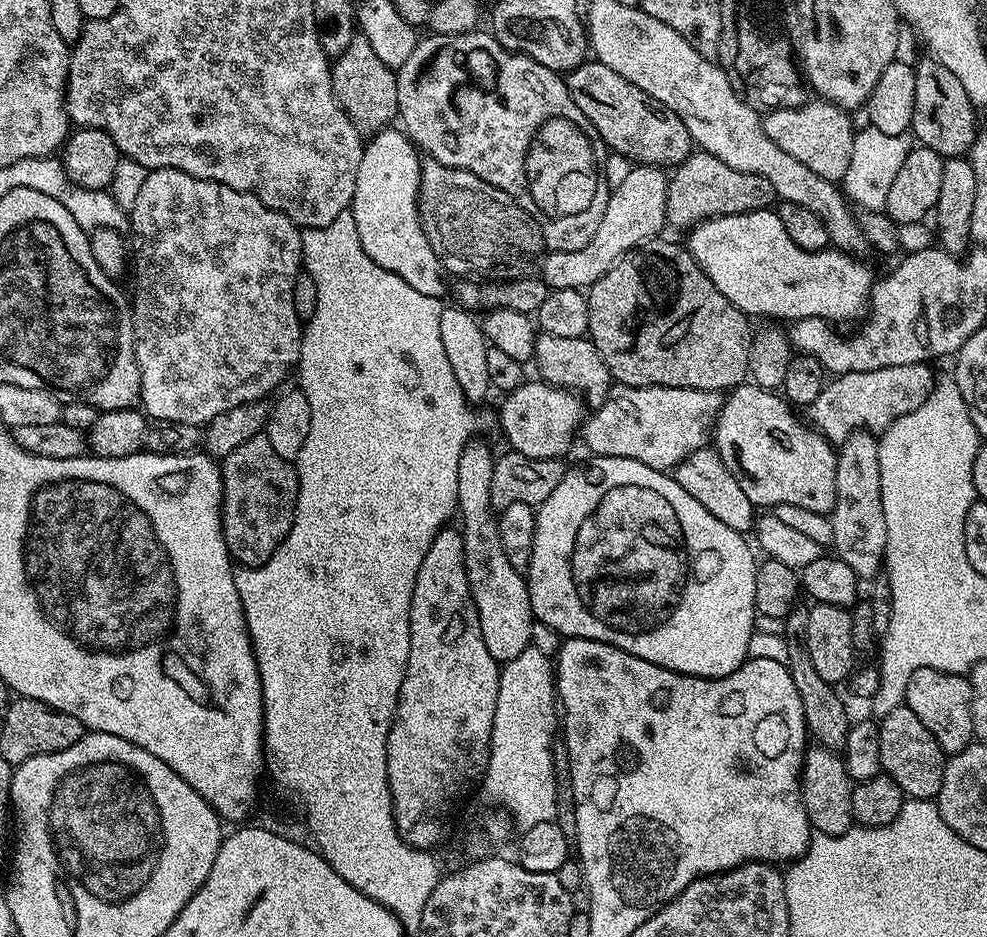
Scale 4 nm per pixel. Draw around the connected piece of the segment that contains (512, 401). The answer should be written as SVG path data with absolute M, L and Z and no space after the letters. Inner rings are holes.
M539 378L529 379L518 390L507 393L503 397L504 405L500 408L500 428L508 439L507 447L518 454L526 454L526 458L550 458L558 460L567 457L572 448L572 439L577 439L582 428L582 421L586 416L586 408L579 396L574 392L567 392L564 388L556 388L546 384Z

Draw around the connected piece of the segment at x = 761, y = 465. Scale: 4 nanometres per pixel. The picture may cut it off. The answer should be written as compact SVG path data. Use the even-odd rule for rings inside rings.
M745 382L731 389L723 397L720 412L714 425L714 447L720 461L738 478L742 494L760 510L774 510L779 504L803 506L823 516L831 513L834 506L834 474L836 473L837 449L816 431L811 423L795 416L793 405L775 391L760 388L757 384Z

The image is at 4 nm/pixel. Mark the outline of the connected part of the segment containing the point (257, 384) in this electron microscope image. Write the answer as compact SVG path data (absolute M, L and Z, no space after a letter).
M153 168L148 173L146 182L142 185L142 191L138 193L138 202L134 202L134 206L130 210L130 228L132 224L132 240L130 236L130 260L136 264L136 285L133 286L132 292L130 288L130 307L132 310L132 336L136 340L136 361L138 362L138 370L140 371L140 404L143 411L147 413L153 421L169 420L170 422L190 422L206 426L214 418L218 418L218 414L226 414L226 410L234 410L234 406L242 406L249 404L255 400L263 400L269 394L275 393L280 383L287 378L295 369L296 364L300 361L300 338L302 335L302 321L298 318L298 314L294 314L294 282L296 277L302 272L302 257L300 254L300 233L301 229L291 220L286 218L286 214L282 214L278 210L274 210L270 206L266 206L252 192L239 192L225 184L219 184L213 180L199 180L190 174L186 174L182 170L174 170L173 168Z

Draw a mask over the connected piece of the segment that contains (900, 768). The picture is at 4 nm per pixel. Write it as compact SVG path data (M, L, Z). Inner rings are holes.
M901 706L890 710L879 721L880 741L882 742L882 762L880 767L883 775L894 778L904 791L905 797L914 800L935 800L942 790L942 774L946 763L946 754L938 746L934 734L926 730L914 710Z

